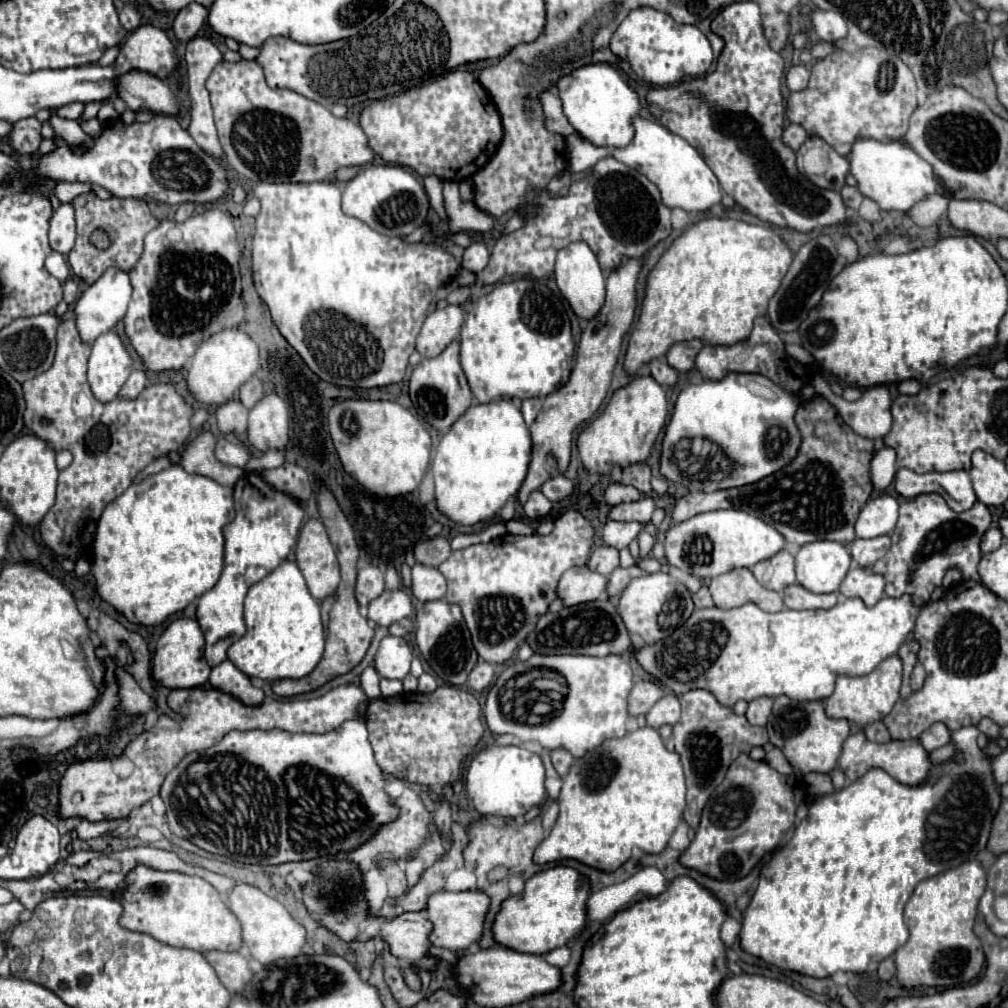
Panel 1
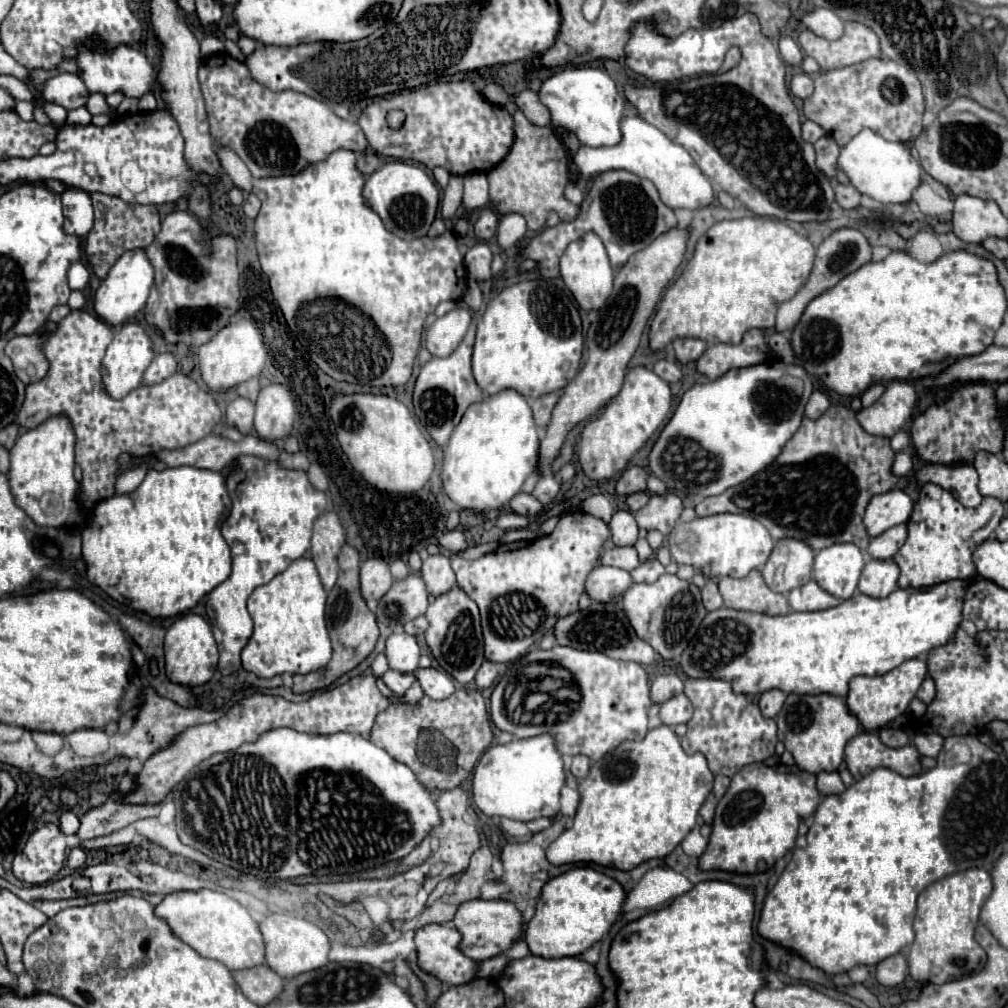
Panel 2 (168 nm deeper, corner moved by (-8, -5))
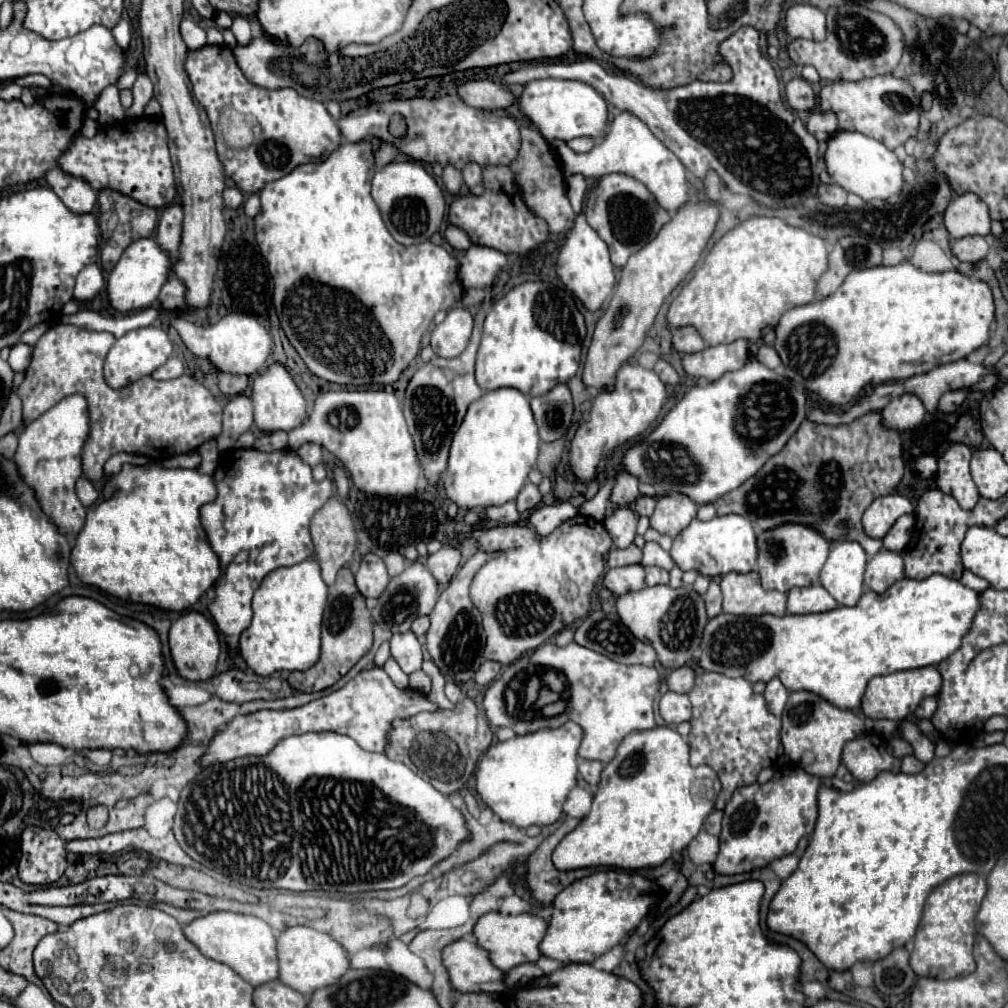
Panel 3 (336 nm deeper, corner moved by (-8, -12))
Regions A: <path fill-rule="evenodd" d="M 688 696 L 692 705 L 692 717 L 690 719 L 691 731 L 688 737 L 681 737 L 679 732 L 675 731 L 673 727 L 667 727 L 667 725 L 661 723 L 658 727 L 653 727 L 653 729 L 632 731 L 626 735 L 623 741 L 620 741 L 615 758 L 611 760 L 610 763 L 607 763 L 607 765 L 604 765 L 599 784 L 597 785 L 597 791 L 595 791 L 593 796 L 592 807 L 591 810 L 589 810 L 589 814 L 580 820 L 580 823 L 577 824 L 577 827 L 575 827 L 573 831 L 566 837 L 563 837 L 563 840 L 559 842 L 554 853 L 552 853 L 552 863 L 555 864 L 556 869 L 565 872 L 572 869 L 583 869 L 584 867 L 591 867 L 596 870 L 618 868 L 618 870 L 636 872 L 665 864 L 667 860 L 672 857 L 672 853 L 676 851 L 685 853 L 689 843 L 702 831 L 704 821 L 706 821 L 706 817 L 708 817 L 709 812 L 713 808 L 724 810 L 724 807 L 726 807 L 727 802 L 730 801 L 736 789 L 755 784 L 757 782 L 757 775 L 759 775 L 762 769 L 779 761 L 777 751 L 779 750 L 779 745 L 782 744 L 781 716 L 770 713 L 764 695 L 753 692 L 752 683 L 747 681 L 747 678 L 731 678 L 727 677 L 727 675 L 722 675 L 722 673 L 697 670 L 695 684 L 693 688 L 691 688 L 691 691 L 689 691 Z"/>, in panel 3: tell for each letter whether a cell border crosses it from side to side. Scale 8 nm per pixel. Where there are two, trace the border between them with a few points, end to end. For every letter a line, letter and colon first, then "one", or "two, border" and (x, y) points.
A: two, border (686, 738), (689, 761), (693, 765), (706, 764), (717, 775), (720, 790), (715, 807)

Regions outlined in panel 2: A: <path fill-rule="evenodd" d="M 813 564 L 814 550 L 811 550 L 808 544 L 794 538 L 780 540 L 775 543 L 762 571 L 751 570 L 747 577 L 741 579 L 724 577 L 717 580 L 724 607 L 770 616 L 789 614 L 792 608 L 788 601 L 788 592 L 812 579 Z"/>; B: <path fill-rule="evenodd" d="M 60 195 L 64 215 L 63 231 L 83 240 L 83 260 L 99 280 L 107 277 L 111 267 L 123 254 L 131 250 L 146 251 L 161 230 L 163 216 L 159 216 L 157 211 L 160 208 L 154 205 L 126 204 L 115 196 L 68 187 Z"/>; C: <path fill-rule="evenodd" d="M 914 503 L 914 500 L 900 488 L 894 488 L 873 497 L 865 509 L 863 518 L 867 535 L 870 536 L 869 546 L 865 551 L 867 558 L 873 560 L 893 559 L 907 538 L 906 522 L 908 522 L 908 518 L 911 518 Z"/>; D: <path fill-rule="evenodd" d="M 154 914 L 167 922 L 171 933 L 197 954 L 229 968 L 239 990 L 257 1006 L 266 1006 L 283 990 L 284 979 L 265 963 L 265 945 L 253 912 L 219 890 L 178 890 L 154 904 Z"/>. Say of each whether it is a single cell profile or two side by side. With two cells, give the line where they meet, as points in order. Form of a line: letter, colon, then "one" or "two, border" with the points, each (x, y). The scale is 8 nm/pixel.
A: two, border (761, 571), (760, 573), (768, 587), (787, 595)
B: two, border (90, 193), (93, 222), (84, 239)
C: two, border (905, 524), (893, 525), (870, 538)
D: two, border (264, 963), (247, 967), (231, 971)

